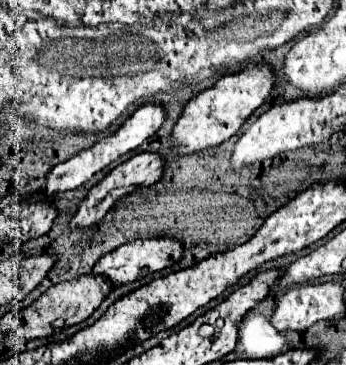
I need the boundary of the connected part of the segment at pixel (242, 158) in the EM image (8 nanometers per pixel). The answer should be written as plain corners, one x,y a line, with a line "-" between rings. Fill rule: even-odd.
279,102
275,106
271,106
267,112
263,112
255,124
249,126
249,130
237,140
235,150
231,154
231,168
239,170
243,166
249,166
257,160
267,160
267,158
275,158
281,152
287,150
297,150
303,146
309,146
317,140
313,140
313,136
305,136
305,120
303,120
303,112
299,116
299,110
295,110
295,102
-
295,114
295,116
293,116
-
281,122
281,124
279,124
-
297,128
297,130
295,130

